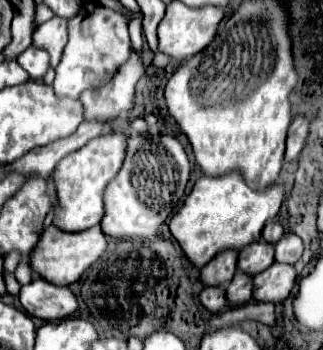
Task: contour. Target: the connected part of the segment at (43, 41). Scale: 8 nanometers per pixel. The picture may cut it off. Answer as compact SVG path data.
M51 18L33 32L33 46L47 50L51 56L51 68L59 64L61 52L67 44L67 20L65 18Z

